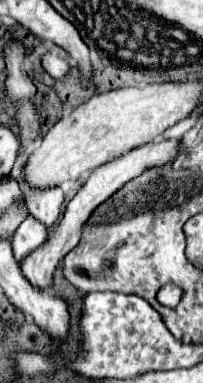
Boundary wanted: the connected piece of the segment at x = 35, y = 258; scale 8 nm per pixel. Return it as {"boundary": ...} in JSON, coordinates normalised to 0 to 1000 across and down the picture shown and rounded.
{"boundary":[[[803,363],[803,368],[773,368],[773,373],[724,373],[724,379],[665,384],[665,389],[645,389],[635,399],[616,399],[606,410],[557,415],[557,420],[517,426],[507,436],[478,436],[478,441],[438,457],[429,478],[389,493],[389,504],[330,530],[320,556],[310,556],[291,587],[241,603],[232,629],[222,629],[202,645],[182,645],[153,666],[123,671],[123,681],[103,687],[113,718],[133,718],[133,728],[143,728],[153,739],[172,739],[192,755],[222,755],[222,760],[232,760],[232,755],[251,749],[251,739],[261,739],[261,728],[251,728],[261,708],[281,702],[281,692],[300,687],[300,676],[389,634],[399,593],[409,593],[409,582],[438,572],[448,551],[468,551],[468,540],[488,540],[488,530],[507,530],[517,520],[537,520],[606,478],[665,467],[675,457],[695,457],[704,446],[724,446],[724,441],[744,441],[744,436],[783,436],[783,431],[813,431],[813,426],[833,426],[842,415],[862,415],[872,389],[882,389],[882,368],[872,368],[872,363]]]}

